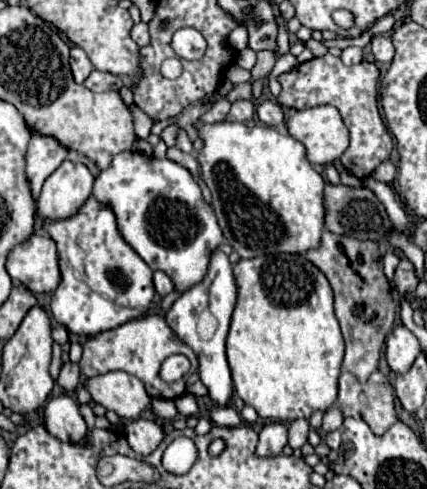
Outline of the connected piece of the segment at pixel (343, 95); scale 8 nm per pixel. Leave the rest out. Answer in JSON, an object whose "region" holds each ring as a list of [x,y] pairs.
{"region":[[[331,53],[323,57],[315,57],[311,61],[301,63],[295,67],[295,71],[287,71],[279,77],[281,83],[281,95],[277,97],[277,103],[289,109],[309,109],[319,105],[333,105],[339,109],[345,125],[351,131],[351,149],[347,149],[341,155],[341,163],[349,173],[353,173],[359,179],[365,179],[373,173],[373,169],[389,159],[393,151],[393,137],[387,131],[377,105],[377,79],[379,69],[375,63],[361,61],[357,65],[345,67],[339,57],[333,57]]]}

